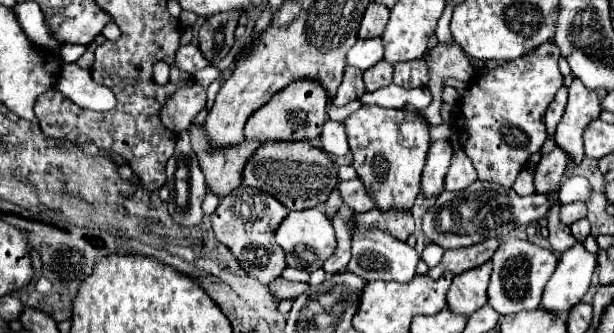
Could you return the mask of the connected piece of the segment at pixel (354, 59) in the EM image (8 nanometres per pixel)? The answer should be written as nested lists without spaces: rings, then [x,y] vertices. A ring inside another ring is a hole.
[[[357,39],[357,43],[347,53],[347,63],[365,71],[383,59],[383,41],[375,39]]]

